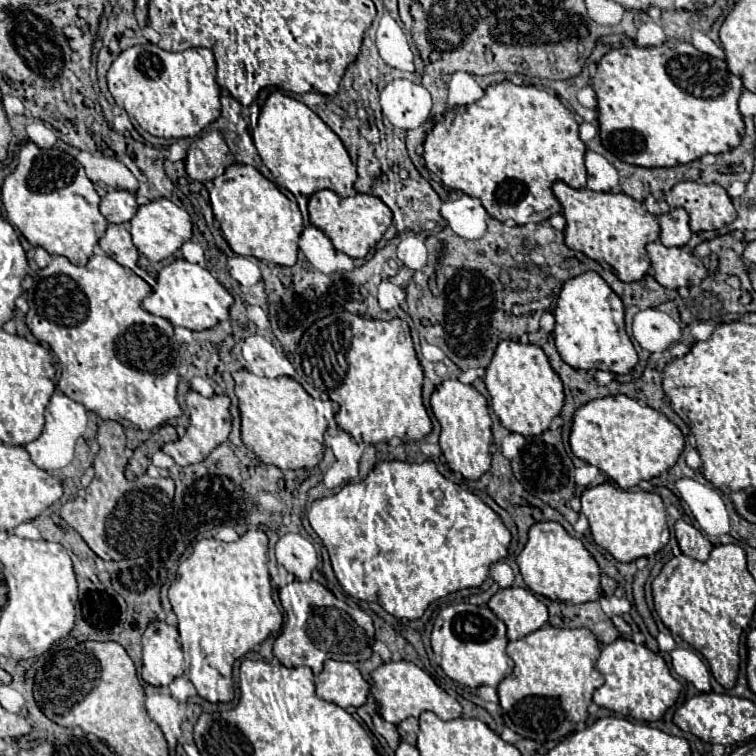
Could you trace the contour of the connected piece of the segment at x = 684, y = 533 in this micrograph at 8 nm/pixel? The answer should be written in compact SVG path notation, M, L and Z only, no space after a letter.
M677 520L675 536L677 536L679 548L685 556L695 558L699 562L705 562L709 558L709 552L713 550L713 544L693 524L689 524L685 520Z

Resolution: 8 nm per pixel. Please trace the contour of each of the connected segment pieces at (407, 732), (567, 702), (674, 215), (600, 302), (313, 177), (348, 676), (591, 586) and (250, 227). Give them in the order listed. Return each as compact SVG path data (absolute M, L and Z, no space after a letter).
M407 718L407 720L399 722L399 724L397 724L397 732L399 732L399 736L401 736L403 742L415 746L415 742L417 742L417 732L419 732L419 722L417 722L417 718Z
M545 624L539 630L531 632L529 636L509 642L507 654L513 658L515 668L511 676L507 676L499 684L497 692L503 708L503 720L511 730L521 734L523 738L531 738L539 744L545 744L545 742L559 742L563 736L571 734L579 722L587 720L587 706L591 704L591 696L603 684L603 676L595 670L595 662L599 658L599 642L595 634L591 634L591 630L553 628Z
M673 208L667 214L659 216L661 226L661 242L665 246L685 246L691 238L689 214L683 208Z
M583 272L571 282L565 282L553 310L555 314L555 346L561 358L581 370L609 370L613 374L627 374L639 362L639 356L625 332L625 308L621 298L607 286L597 272Z
M271 92L269 98L265 100L265 104L261 106L261 114L259 114L259 124L251 132L253 142L257 146L257 152L263 160L263 164L271 170L275 184L287 188L289 192L303 194L303 196L311 196L319 190L333 190L335 194L339 194L341 198L353 196L355 194L355 180L357 180L357 170L355 164L351 162L343 142L339 140L339 136L313 112L309 110L303 102L289 98L281 92Z
M327 660L325 666L323 666L323 672L317 676L317 696L327 700L327 702L333 702L341 708L347 708L347 706L359 708L359 706L363 706L365 700L367 700L367 694L369 694L369 684L365 682L361 672L351 662Z
M537 522L529 530L529 540L523 552L517 558L521 568L521 576L525 584L541 596L551 600L561 600L567 604L583 604L591 600L599 600L599 580L601 568L591 556L591 552L583 546L579 538L569 536L559 522Z
M247 164L229 166L209 186L209 202L221 232L233 252L255 256L279 266L293 266L297 260L297 242L303 230L297 202L289 200L271 180Z

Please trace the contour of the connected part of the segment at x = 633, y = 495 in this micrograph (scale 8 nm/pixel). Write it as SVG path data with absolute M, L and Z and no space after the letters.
M599 484L587 488L581 494L581 512L589 520L591 534L599 546L611 552L619 562L633 562L641 556L659 552L669 542L669 526L663 500L651 492L619 490L611 484Z

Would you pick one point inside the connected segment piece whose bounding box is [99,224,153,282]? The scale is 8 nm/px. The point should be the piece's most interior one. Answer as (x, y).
(116, 243)

